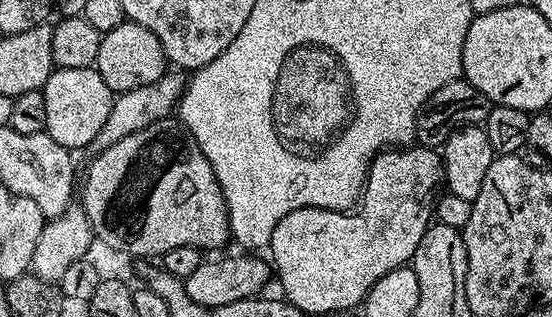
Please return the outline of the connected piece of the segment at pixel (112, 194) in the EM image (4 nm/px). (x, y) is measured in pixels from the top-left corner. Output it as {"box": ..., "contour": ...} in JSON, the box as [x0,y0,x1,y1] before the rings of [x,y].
{"box":[82,117,229,257],"contour":[[[172,117],[159,119],[154,125],[146,125],[146,129],[138,129],[138,133],[130,133],[130,137],[122,137],[122,141],[114,141],[114,145],[110,145],[95,157],[97,159],[89,165],[88,176],[84,179],[82,206],[92,225],[92,234],[99,242],[101,239],[106,246],[113,247],[116,251],[125,251],[128,255],[156,255],[156,257],[163,257],[170,249],[178,249],[178,245],[190,245],[208,252],[222,246],[226,241],[229,242],[228,206],[218,183],[218,177],[210,161],[206,161],[206,153],[198,149],[198,141],[194,141],[194,137],[185,129],[183,123]]]}

